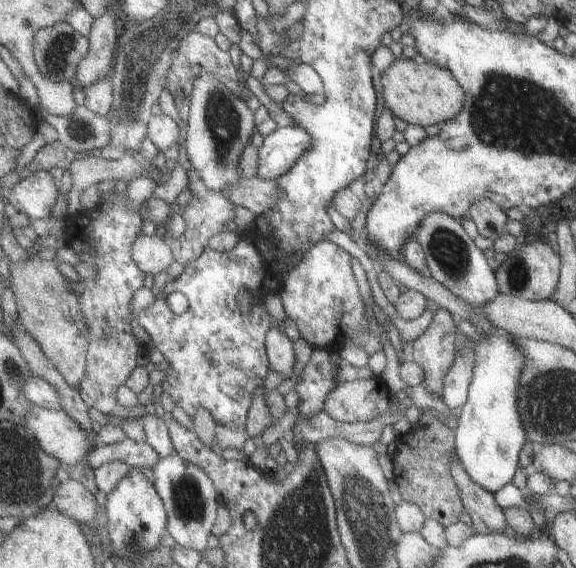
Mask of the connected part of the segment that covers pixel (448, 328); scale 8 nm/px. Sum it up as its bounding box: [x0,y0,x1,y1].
[412,308,456,396]

